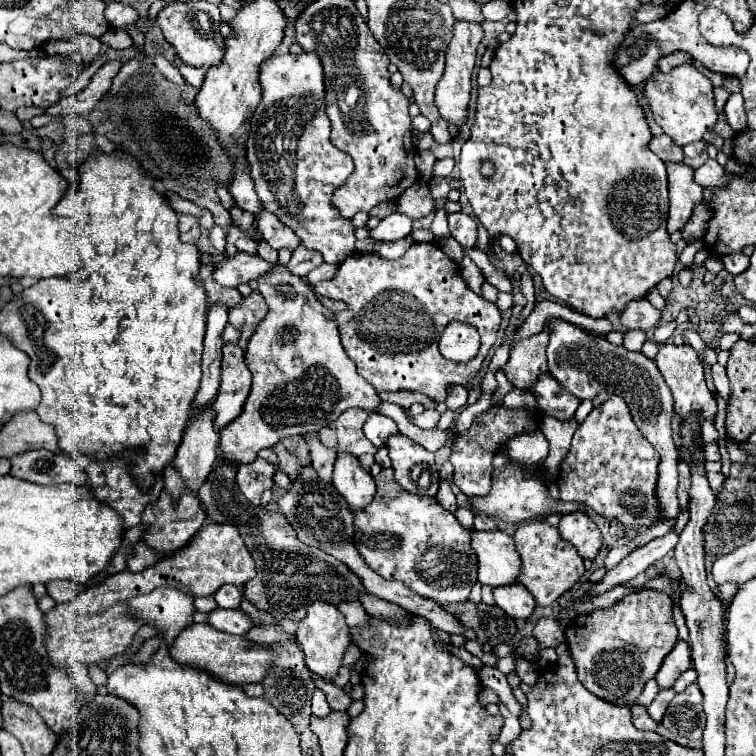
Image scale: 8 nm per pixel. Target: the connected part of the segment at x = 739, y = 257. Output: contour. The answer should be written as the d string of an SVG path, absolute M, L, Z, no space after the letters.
M733 253L733 255L727 255L721 259L725 269L731 273L731 275L739 275L743 273L747 267L749 267L749 257L743 255L743 253Z

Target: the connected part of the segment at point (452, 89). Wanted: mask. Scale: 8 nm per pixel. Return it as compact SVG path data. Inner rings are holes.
M455 21L453 39L447 47L447 57L445 57L445 73L435 91L435 105L441 117L459 129L465 125L465 119L467 119L467 109L471 101L471 71L475 65L475 53L477 53L477 45L481 39L483 39L483 29L479 23Z

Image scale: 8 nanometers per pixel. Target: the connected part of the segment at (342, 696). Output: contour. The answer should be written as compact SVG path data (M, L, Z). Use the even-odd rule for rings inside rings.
M311 677L313 679L313 683L327 695L327 701L329 701L329 707L333 709L333 711L345 711L349 705L351 705L351 697L341 689L341 687L337 687L337 685L333 685L333 683L329 683L329 681L323 681L321 677Z

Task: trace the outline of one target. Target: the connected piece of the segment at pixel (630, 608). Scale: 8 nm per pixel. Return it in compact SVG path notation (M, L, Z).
M643 589L625 595L615 607L577 615L565 627L567 645L577 665L579 681L613 705L633 705L643 685L655 677L663 659L677 643L672 601L665 592Z

